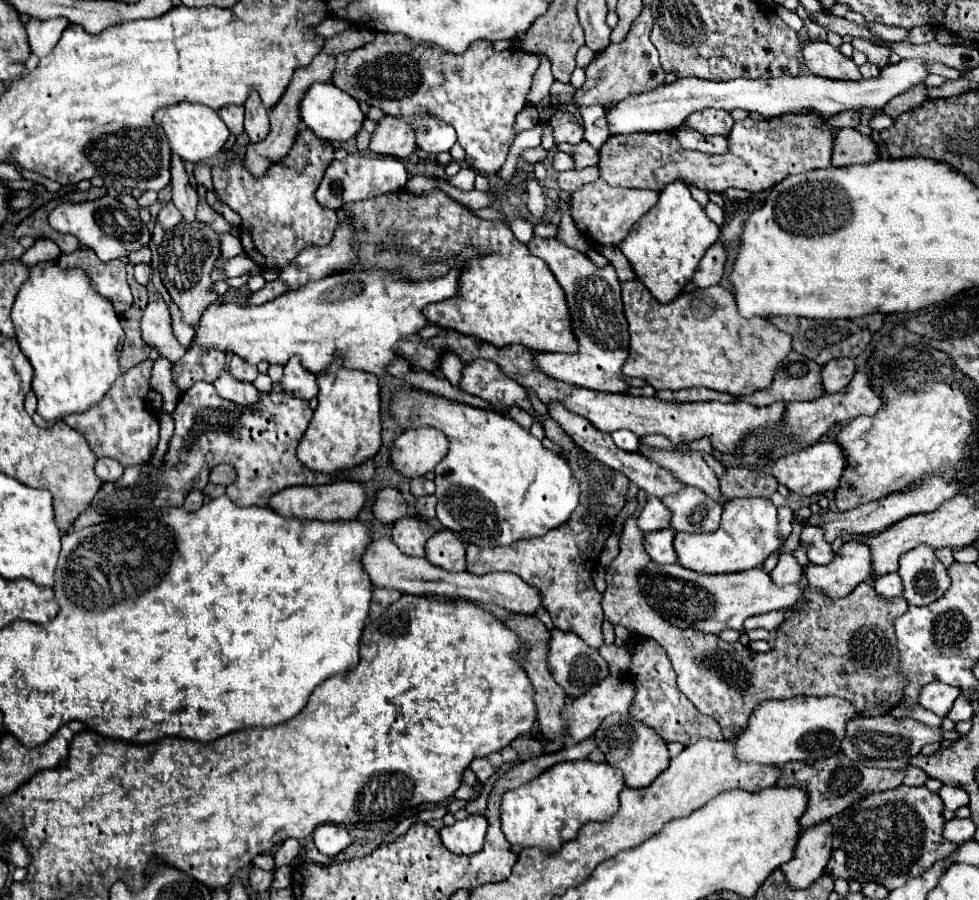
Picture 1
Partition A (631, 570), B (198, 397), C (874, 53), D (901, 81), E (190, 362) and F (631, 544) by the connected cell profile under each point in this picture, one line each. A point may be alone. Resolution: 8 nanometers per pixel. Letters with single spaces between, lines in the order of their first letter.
A F
B
C
D
E

